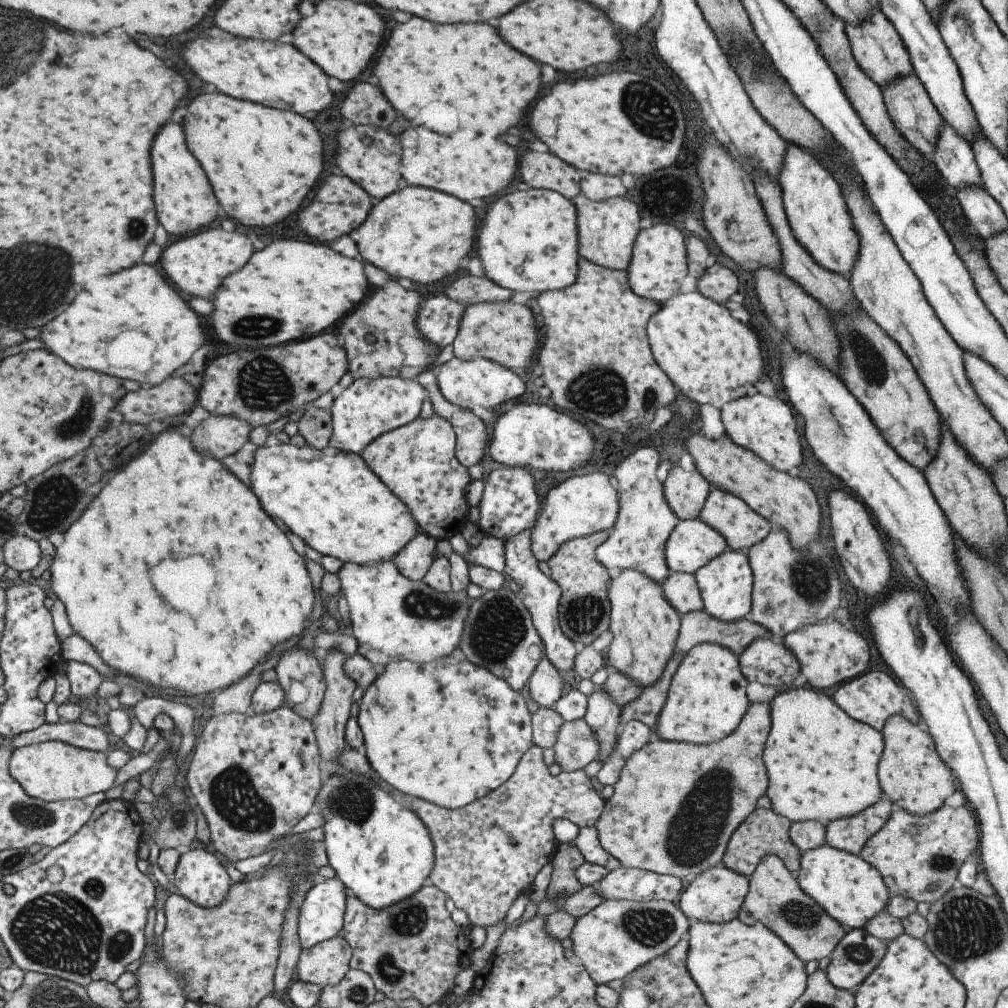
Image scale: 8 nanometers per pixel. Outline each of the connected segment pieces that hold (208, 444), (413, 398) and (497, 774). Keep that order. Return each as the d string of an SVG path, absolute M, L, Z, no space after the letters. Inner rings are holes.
M209 415L193 427L189 442L200 455L220 462L244 444L250 430L244 421L235 417Z
M397 376L354 380L327 409L332 422L328 446L359 455L374 438L414 421L425 396L426 392L414 380Z
M457 656L439 657L426 663L411 661L393 661L384 665L384 670L370 682L360 698L356 723L362 734L363 748L361 752L372 770L377 773L379 779L383 779L391 788L403 794L415 797L435 806L446 809L458 809L472 803L474 800L489 794L490 790L503 784L517 766L524 752L532 745L531 714L527 712L525 702L521 695L509 688L509 685L499 677L491 674L484 668L469 664L467 660Z

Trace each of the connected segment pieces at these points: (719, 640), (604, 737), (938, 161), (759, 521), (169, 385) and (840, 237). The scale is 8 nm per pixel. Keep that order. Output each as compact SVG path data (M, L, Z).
M701 609L680 617L673 657L683 656L693 646L703 643L724 646L738 657L749 643L767 636L767 630L755 621L745 617L731 622L720 621Z
M595 686L593 690L593 693L587 696L587 710L582 719L593 731L599 745L595 760L603 763L616 745L620 728L620 708L600 686Z
M943 120L931 161L949 188L983 188L970 146Z
M711 488L708 492L702 509L699 511L698 518L707 526L714 528L725 539L727 549L733 551L749 548L761 542L761 539L767 536L770 531L769 526L771 526L768 520L753 512L740 498L715 488Z
M170 377L161 384L128 391L115 409L123 420L140 425L190 411L197 403L197 391L181 377Z
M787 146L787 156L782 159L781 172L778 174L783 210L793 238L799 246L809 252L813 262L835 274L849 274L853 262L857 260L857 234L845 210L840 186L809 152L801 152L797 146Z

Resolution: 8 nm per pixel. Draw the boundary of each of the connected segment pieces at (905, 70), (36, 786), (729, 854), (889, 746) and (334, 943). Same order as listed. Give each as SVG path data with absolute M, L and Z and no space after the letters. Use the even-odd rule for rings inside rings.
M880 10L871 11L870 17L862 23L858 23L856 27L844 24L844 31L857 66L875 84L878 84L879 88L882 89L887 84L893 84L892 81L897 78L914 75L908 52L903 46L901 37Z
M47 741L12 750L8 771L13 780L17 781L21 788L34 799L47 802L82 799L95 793L105 792L113 786L117 771L107 765L105 758L108 754L109 752L80 749L61 741Z
M765 794L761 795L757 799L755 810L741 822L726 842L721 864L729 870L748 878L765 855L775 855L795 874L800 865L801 853L788 837L789 827L790 822L785 817L775 814L771 810L769 799Z
M899 715L888 718L880 733L884 745L876 766L876 775L883 797L894 808L909 811L912 815L923 816L937 810L955 788L951 772L939 760L929 734Z
M344 938L318 942L310 949L300 949L295 965L299 981L320 987L337 984L350 969L350 948Z

